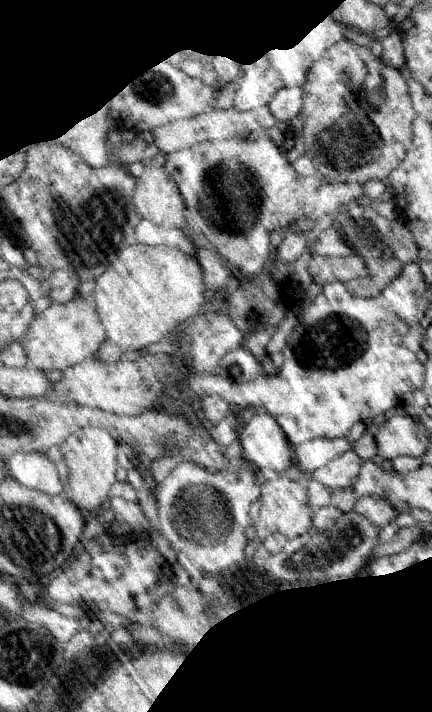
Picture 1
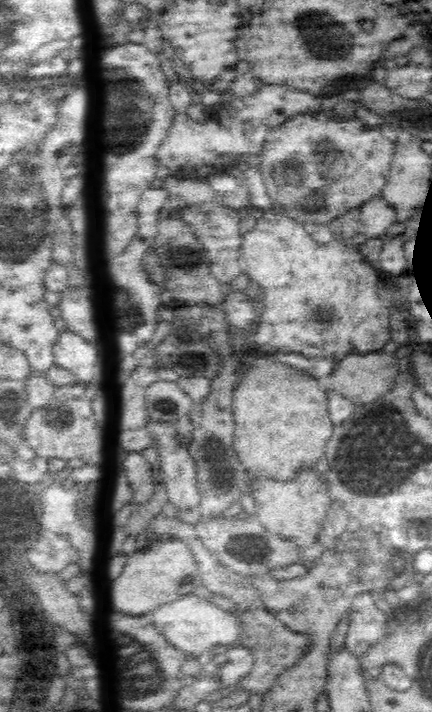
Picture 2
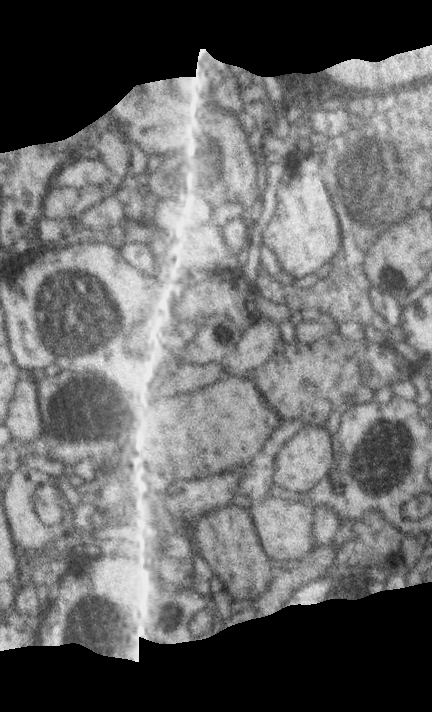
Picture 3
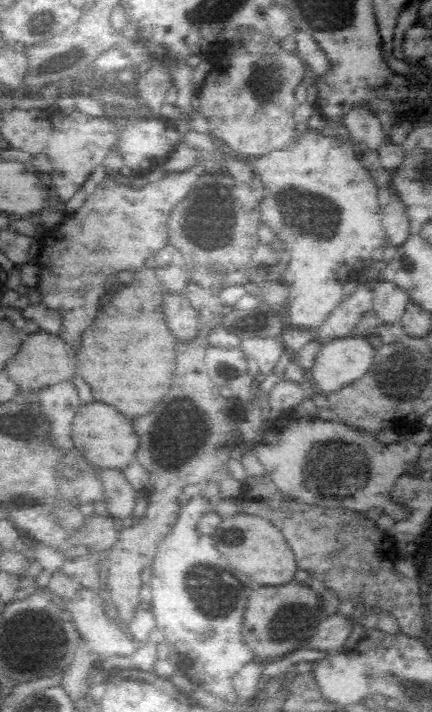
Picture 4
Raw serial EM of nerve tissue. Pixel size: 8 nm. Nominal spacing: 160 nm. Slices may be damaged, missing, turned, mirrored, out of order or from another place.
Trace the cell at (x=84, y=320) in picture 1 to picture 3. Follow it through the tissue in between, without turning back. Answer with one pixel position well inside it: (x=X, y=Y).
(x=307, y=457)

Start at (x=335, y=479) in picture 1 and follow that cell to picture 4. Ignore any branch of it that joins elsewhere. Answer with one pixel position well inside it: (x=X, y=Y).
(x=391, y=301)

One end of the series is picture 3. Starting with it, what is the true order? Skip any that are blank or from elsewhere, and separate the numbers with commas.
3, 4, 2, 1

